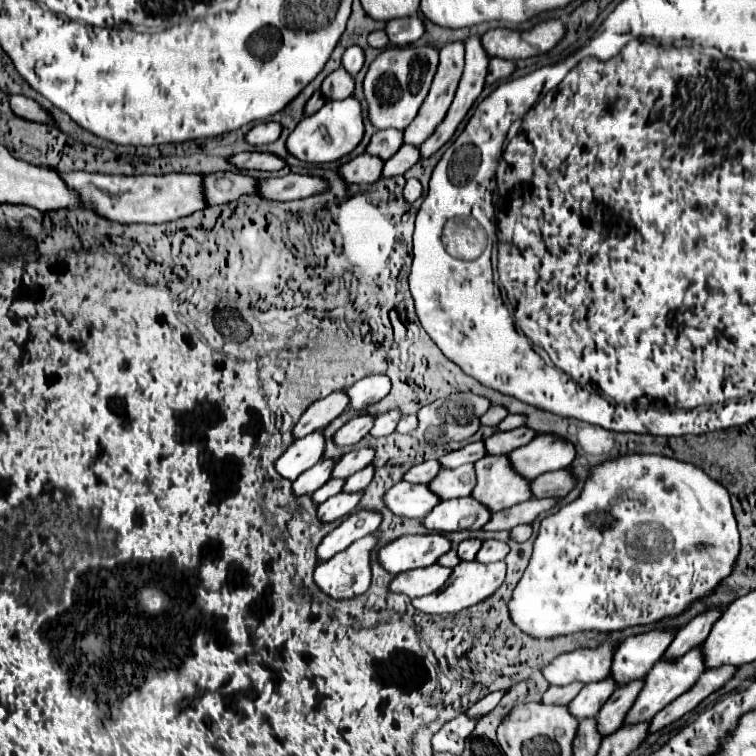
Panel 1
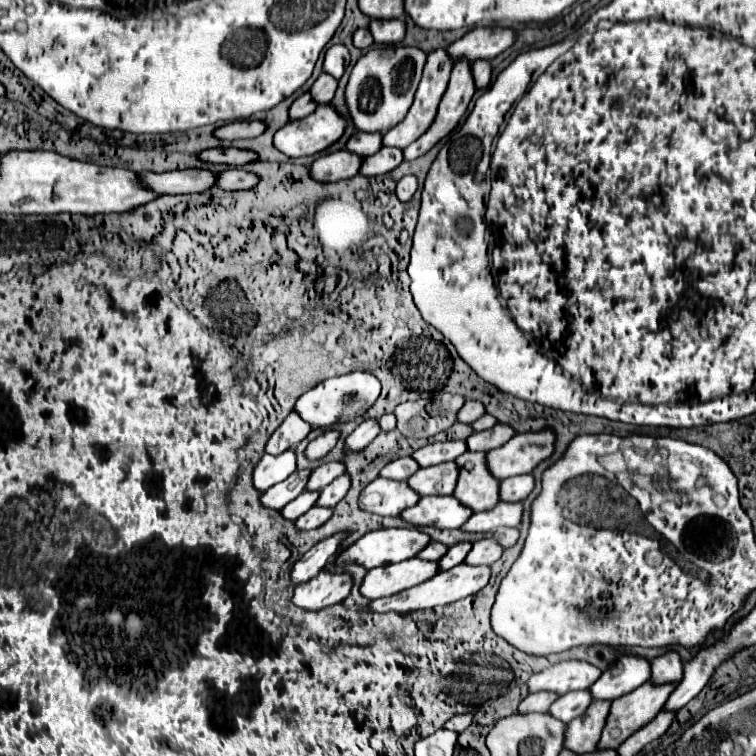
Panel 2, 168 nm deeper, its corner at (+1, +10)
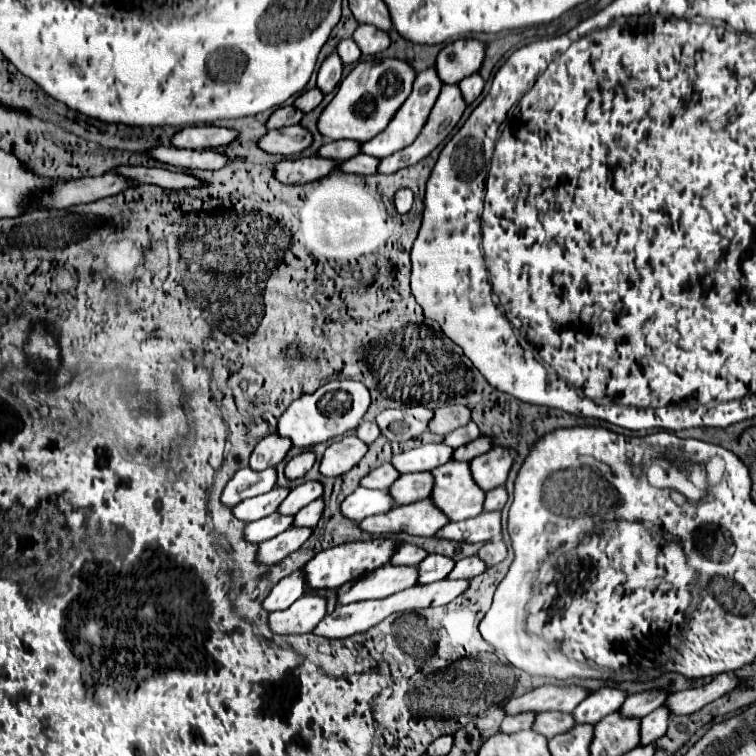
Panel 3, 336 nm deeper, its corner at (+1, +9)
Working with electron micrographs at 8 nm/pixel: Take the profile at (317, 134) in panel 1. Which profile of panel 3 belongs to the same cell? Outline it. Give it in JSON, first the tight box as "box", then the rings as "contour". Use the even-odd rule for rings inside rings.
{"box":[260,125,314,157],"contour":[[[292,125],[288,129],[268,131],[260,139],[260,149],[264,149],[266,153],[272,153],[272,155],[292,157],[292,155],[298,155],[304,149],[308,149],[312,145],[312,141],[314,141],[314,137],[306,127]]]}

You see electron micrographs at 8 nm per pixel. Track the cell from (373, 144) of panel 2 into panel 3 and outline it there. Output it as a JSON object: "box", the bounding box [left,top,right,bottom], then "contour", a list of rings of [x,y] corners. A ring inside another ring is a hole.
{"box":[318,139,360,161],"contour":[[[340,139],[340,141],[326,141],[326,145],[318,151],[318,155],[328,157],[328,159],[336,159],[336,161],[346,161],[354,155],[360,153],[360,141],[348,141],[348,139]]]}

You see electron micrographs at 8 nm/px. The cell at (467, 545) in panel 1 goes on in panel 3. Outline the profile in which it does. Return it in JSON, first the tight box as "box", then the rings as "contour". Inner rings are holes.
{"box":[418,553,456,583],"contour":[[[432,553],[418,565],[418,569],[420,569],[420,581],[418,583],[440,581],[440,579],[448,577],[448,573],[454,569],[454,565],[456,565],[456,561],[452,557]]]}

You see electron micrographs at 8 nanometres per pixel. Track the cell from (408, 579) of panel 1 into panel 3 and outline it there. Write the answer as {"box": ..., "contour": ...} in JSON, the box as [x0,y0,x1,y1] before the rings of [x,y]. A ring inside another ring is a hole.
{"box":[338,565,418,605],"contour":[[[384,565],[350,581],[338,589],[340,605],[356,603],[364,599],[384,599],[418,583],[418,567],[408,565]]]}

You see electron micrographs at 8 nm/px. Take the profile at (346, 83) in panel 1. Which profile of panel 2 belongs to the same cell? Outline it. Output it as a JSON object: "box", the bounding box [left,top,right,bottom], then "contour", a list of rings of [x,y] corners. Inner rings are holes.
{"box":[310,74,338,104],"contour":[[[320,74],[320,78],[310,88],[310,94],[312,94],[312,98],[314,98],[316,104],[328,104],[334,98],[336,86],[338,86],[338,82],[332,76]]]}

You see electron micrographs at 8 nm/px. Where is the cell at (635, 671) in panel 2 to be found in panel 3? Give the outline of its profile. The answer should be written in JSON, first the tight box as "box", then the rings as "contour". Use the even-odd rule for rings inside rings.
{"box":[574,687,628,725],"contour":[[[600,687],[598,691],[590,693],[574,711],[574,719],[578,723],[592,723],[596,725],[600,719],[604,719],[608,713],[614,713],[622,707],[628,693],[624,689],[612,689],[612,687]]]}

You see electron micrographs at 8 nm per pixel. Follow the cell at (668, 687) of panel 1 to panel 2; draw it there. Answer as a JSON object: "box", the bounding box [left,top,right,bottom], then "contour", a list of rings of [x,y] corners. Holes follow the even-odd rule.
{"box":[598,680,676,748],"contour":[[[650,680],[626,694],[620,700],[614,700],[606,718],[606,726],[602,730],[602,738],[598,748],[618,748],[632,732],[638,732],[668,700],[676,684],[652,686]]]}

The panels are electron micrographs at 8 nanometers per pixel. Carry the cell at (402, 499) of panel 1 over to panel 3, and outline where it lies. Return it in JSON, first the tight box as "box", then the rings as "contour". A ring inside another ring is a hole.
{"box":[342,487,396,521],"contour":[[[358,487],[352,495],[348,495],[342,503],[342,513],[348,519],[362,521],[364,517],[372,517],[378,513],[388,513],[396,501],[392,501],[392,495],[388,491],[376,491],[376,489],[366,489]]]}

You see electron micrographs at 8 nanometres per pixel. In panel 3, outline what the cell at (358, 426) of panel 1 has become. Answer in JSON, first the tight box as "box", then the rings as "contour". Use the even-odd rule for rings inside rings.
{"box":[286,451,316,479],"contour":[[[304,451],[304,453],[296,455],[296,457],[292,457],[288,461],[288,465],[286,465],[286,477],[290,477],[290,479],[304,477],[312,469],[314,461],[316,461],[316,455],[312,451]]]}

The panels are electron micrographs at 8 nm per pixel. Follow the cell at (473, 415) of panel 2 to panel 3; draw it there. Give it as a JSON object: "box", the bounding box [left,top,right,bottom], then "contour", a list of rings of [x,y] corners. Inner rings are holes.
{"box":[432,405,472,435],"contour":[[[444,405],[436,409],[436,417],[432,419],[432,433],[448,435],[454,429],[466,425],[472,419],[472,411],[466,405]]]}

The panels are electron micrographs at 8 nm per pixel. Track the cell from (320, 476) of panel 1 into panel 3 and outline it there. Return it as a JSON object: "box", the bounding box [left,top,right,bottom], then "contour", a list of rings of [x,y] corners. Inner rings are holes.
{"box":[234,487,290,523],"contour":[[[274,487],[272,491],[260,495],[260,497],[252,497],[248,501],[242,501],[240,505],[236,505],[234,515],[246,523],[258,521],[270,513],[276,513],[280,503],[288,497],[288,493],[290,493],[288,487]]]}

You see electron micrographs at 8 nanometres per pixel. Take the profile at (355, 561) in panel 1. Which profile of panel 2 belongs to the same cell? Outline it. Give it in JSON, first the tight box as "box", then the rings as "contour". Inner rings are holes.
{"box":[292,570,352,612],"contour":[[[322,570],[316,578],[294,588],[292,604],[308,612],[318,612],[342,602],[348,596],[350,588],[352,578],[348,574],[332,574]]]}

